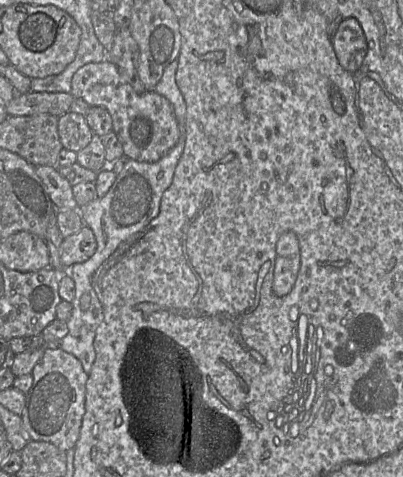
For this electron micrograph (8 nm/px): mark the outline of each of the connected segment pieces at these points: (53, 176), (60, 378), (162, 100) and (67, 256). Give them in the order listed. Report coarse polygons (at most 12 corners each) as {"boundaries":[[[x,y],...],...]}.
{"boundaries":[[[36,166],[57,211],[78,210],[57,167]],[[46,346],[21,415],[28,442],[74,448],[89,375]],[[109,59],[80,67],[70,93],[109,112],[131,160],[179,140],[169,100],[135,92]],[[92,229],[63,239],[61,263],[65,269],[87,261],[96,251]]]}

